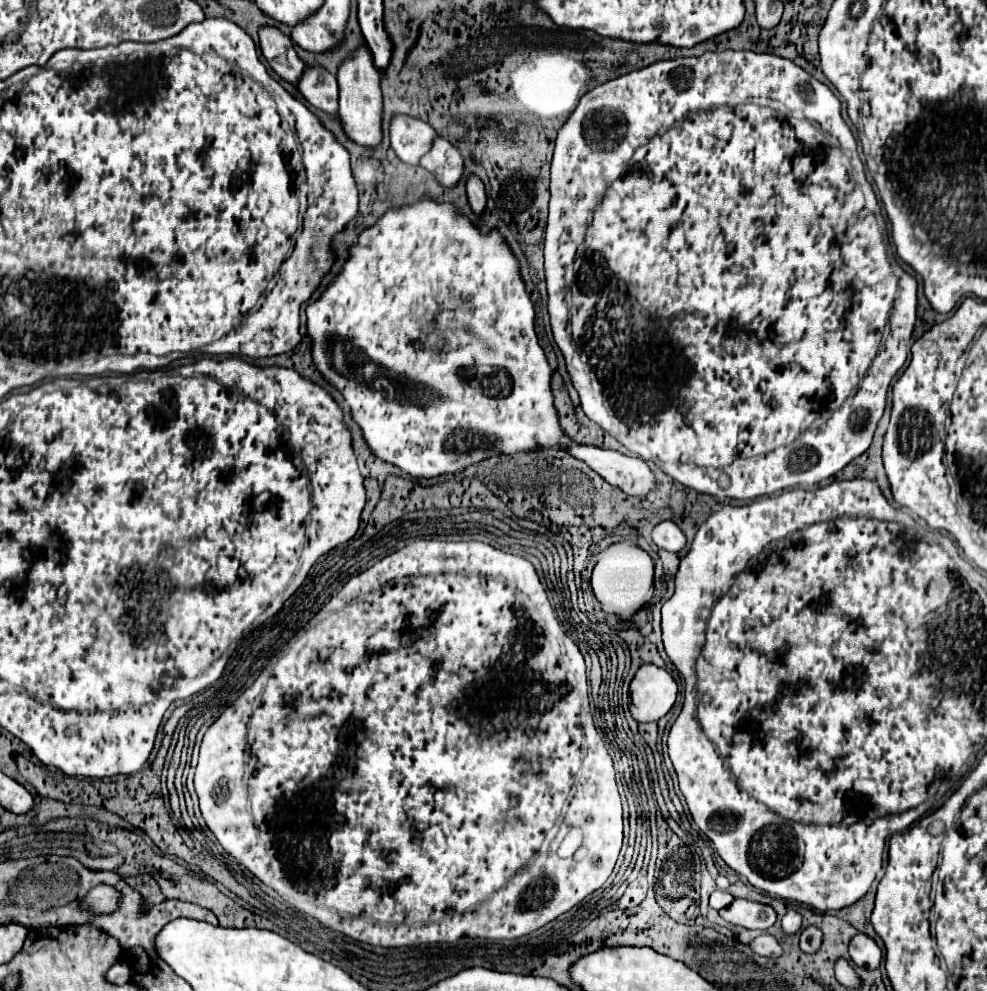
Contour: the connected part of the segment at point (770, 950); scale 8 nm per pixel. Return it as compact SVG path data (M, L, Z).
M766 932L760 934L756 940L752 940L748 946L760 956L778 956L778 942L774 936L770 936Z

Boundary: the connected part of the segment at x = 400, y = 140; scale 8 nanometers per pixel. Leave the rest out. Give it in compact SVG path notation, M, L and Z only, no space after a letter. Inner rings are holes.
M396 116L390 124L390 142L404 164L418 166L420 158L436 140L436 130L426 122L410 116Z

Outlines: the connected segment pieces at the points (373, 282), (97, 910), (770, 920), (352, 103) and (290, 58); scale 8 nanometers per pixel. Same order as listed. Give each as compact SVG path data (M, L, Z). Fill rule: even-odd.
M424 198L416 204L410 204L410 206L404 206L398 210L388 210L372 228L368 228L360 234L360 242L352 248L350 260L344 264L342 272L326 288L326 292L314 304L308 304L306 316L308 316L308 332L312 338L312 358L314 358L316 368L322 374L326 374L326 378L342 392L344 400L352 408L352 418L362 428L364 438L366 438L368 446L372 448L372 452L378 458L382 458L384 462L390 462L390 464L398 466L400 470L408 472L412 478L434 478L434 476L442 476L442 474L458 474L466 466L478 464L480 460L492 456L494 450L512 454L516 450L534 450L538 446L560 444L572 456L586 462L606 482L610 482L612 486L618 486L628 496L648 496L656 488L656 476L644 460L624 456L616 450L604 450L604 448L596 448L596 446L580 446L580 444L572 442L568 436L564 436L564 432L558 424L558 414L556 414L554 400L552 400L550 366L548 366L542 346L538 344L538 336L534 332L534 304L524 288L524 282L520 280L518 260L514 256L510 256L510 250L506 248L506 242L502 240L498 230L492 230L490 234L482 234L482 230L476 228L466 216L458 216L456 208L452 204L436 204L436 202ZM430 334L438 336L444 342L444 346L438 348L436 344L426 342L424 338ZM364 362L376 364L378 370L382 372L382 376L386 376L390 380L390 384L374 386L374 382L362 380L360 372L362 372ZM398 368L406 368L406 388L404 388L404 384L400 384L402 370L398 370Z
M102 884L92 888L80 902L80 908L90 910L92 914L110 914L118 906L120 906L120 892L112 886L102 886Z
M734 900L730 906L720 910L720 916L748 930L768 930L776 922L776 912L772 906L752 902L752 900Z
M360 46L358 52L346 60L338 70L340 86L340 110L338 118L344 134L366 148L374 148L382 142L382 92L380 92L380 72L372 64L372 54L368 46Z
M264 26L258 30L260 34L260 50L272 70L288 84L298 86L298 80L304 72L304 62L298 58L292 40L284 36L278 28L274 26Z

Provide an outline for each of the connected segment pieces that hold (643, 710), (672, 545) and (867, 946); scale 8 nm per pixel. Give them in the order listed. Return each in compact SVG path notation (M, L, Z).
M642 664L630 682L630 712L636 722L656 722L676 700L674 678L656 664Z
M674 522L658 524L652 532L652 538L660 548L664 548L668 552L680 552L686 546L686 536Z
M858 934L852 938L850 960L856 966L866 968L866 970L876 970L880 966L880 958L882 958L882 952L872 938L868 938L866 934Z

